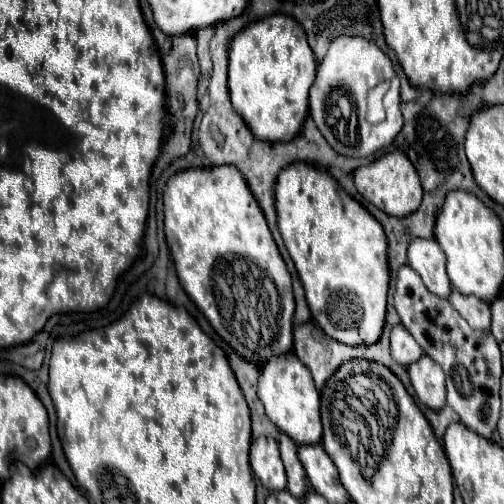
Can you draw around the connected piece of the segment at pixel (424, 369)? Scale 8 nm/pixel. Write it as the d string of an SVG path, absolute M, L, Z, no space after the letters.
M424 353L418 361L408 365L408 373L410 373L412 387L424 405L428 405L434 411L438 411L446 405L444 373L442 373L440 365L436 365L436 361L432 361L432 357L428 357Z

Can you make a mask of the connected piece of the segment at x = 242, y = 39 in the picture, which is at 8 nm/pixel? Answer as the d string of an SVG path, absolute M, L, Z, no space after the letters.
M274 13L238 31L228 49L228 77L234 111L246 121L256 137L262 141L290 141L300 131L308 113L308 91L316 77L316 59L308 47L304 29L300 29L292 17Z

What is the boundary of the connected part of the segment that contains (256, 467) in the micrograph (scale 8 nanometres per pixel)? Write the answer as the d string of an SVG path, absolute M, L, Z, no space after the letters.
M260 437L252 441L250 447L250 467L254 477L270 491L286 489L286 473L280 461L278 443L272 437Z

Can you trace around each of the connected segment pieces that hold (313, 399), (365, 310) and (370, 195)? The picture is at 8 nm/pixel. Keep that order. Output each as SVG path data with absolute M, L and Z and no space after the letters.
M288 351L280 357L272 357L260 369L258 377L258 397L264 403L268 419L296 445L320 443L322 423L320 423L320 392L314 387L310 371L302 365L296 353Z
M302 161L284 167L276 179L276 215L284 245L302 279L312 319L324 329L328 337L340 343L346 345L376 343L384 327L388 281L390 281L386 261L388 247L380 223L358 201L354 201L326 169Z
M402 151L386 153L380 159L368 163L364 167L358 167L352 175L354 175L356 189L360 191L360 195L388 215L404 217L404 215L416 211L422 201L420 177L418 177L414 165L408 161L408 157Z

